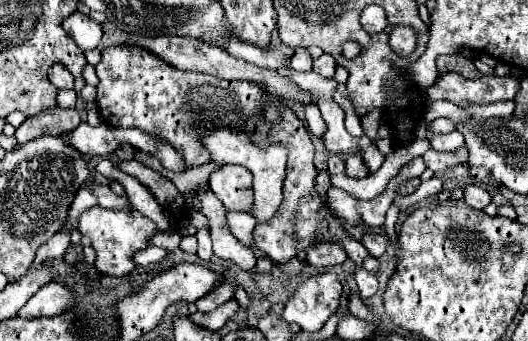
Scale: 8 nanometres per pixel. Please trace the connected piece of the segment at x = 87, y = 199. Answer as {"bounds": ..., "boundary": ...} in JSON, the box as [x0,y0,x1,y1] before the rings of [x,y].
{"bounds":[69,186,99,222],"boundary":[[[83,186],[83,188],[77,192],[77,196],[75,196],[73,204],[71,204],[71,210],[69,210],[69,222],[73,222],[81,212],[85,212],[87,208],[97,206],[97,204],[99,204],[99,202],[97,202],[95,194],[91,192],[91,188]]]}

